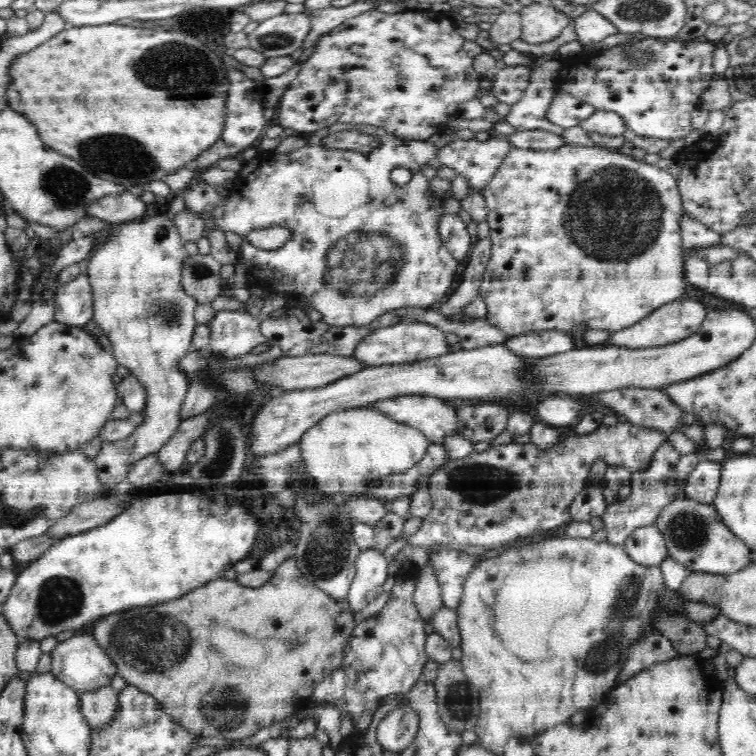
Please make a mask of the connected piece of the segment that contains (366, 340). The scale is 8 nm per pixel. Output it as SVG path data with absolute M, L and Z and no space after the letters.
M401 318L396 324L377 328L367 334L355 348L354 357L368 366L406 364L418 362L418 360L433 359L450 352L450 345L445 340L445 333L437 326L425 322L408 322L407 319Z

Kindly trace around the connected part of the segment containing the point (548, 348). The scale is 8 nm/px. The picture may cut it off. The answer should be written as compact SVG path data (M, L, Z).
M562 331L528 332L520 336L510 336L505 345L516 356L527 356L527 358L546 358L570 352L576 348L573 333Z

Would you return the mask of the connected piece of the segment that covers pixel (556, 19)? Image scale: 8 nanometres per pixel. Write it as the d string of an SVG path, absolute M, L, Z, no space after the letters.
M535 3L519 12L522 21L521 39L528 44L542 44L554 40L568 26L568 15L552 5Z

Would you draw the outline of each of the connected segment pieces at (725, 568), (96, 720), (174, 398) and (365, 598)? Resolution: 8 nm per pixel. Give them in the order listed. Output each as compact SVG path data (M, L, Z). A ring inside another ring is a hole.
M678 496L662 508L655 525L665 538L669 557L691 572L709 572L728 577L744 570L752 562L750 546L719 519L718 511L712 504L700 504L686 496Z
M110 685L79 692L79 706L89 726L95 730L107 725L118 710L119 692Z
M152 216L128 221L110 227L106 232L106 240L94 249L87 264L87 277L90 279L93 292L93 320L104 331L111 342L112 358L130 370L146 389L146 407L144 422L124 440L118 442L102 442L101 449L94 463L97 475L105 489L104 495L120 495L129 493L126 485L127 469L140 458L155 454L166 444L178 430L181 423L180 411L189 387L189 375L178 369L178 362L191 350L192 336L196 328L194 310L198 308L198 300L186 294L182 286L182 270L187 258L182 240L172 218Z
M376 549L361 550L355 562L355 576L346 599L356 614L378 598L388 580L388 560Z

